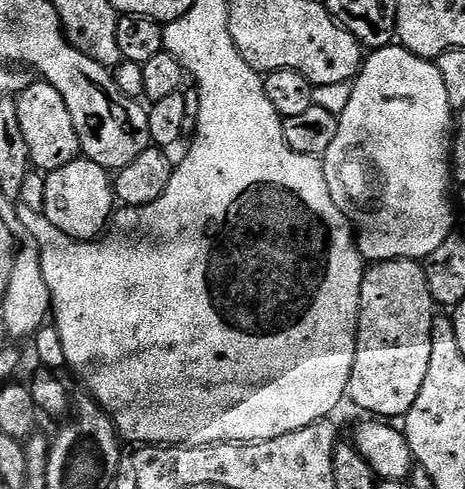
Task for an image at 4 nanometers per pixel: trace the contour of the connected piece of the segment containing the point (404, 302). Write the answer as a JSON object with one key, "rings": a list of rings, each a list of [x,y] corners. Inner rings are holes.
{"rings":[[[382,260],[373,263],[365,271],[360,291],[354,366],[350,370],[347,399],[353,400],[364,414],[371,414],[376,418],[407,416],[414,402],[418,402],[418,390],[422,390],[422,382],[426,382],[426,369],[430,366],[433,319],[434,305],[430,290],[426,286],[423,263],[414,260]]]}

